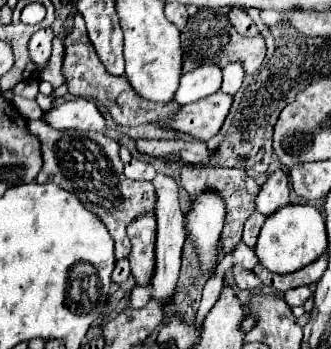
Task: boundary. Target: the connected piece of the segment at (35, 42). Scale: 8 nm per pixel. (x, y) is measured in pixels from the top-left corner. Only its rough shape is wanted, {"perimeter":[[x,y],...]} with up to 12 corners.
{"perimeter":[[42,28],[30,38],[28,52],[38,72],[50,58],[54,32]]}

